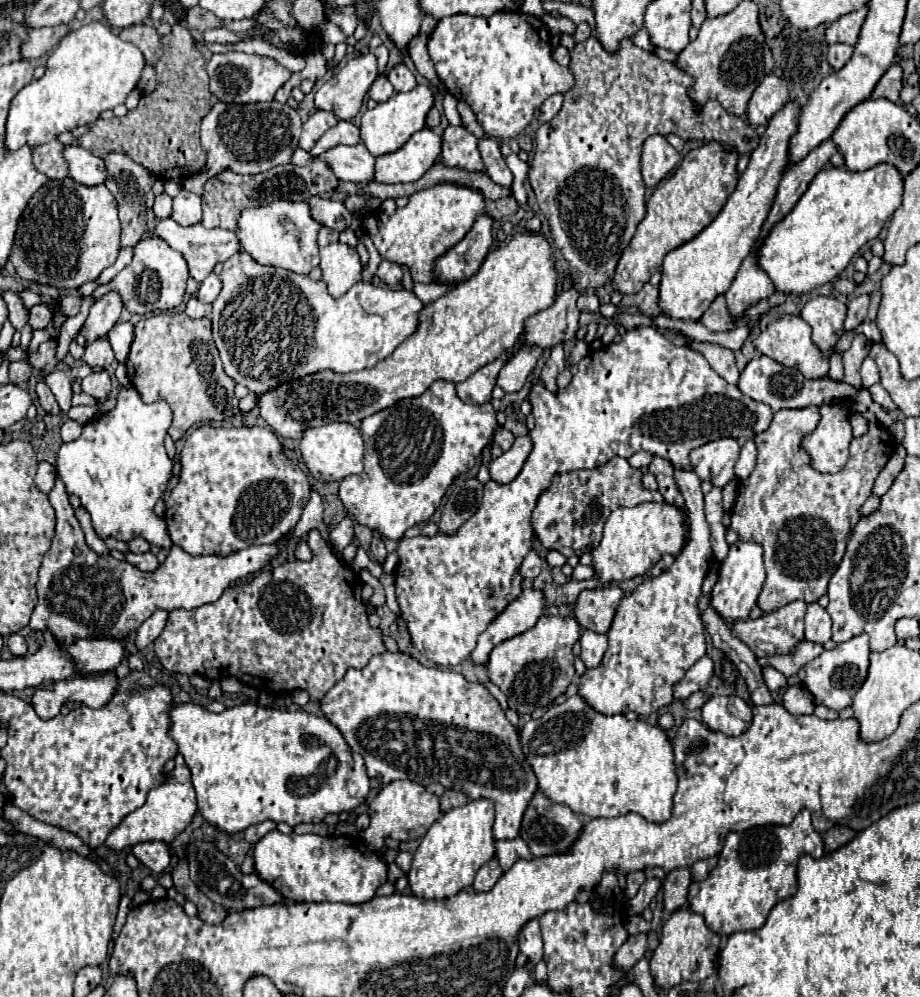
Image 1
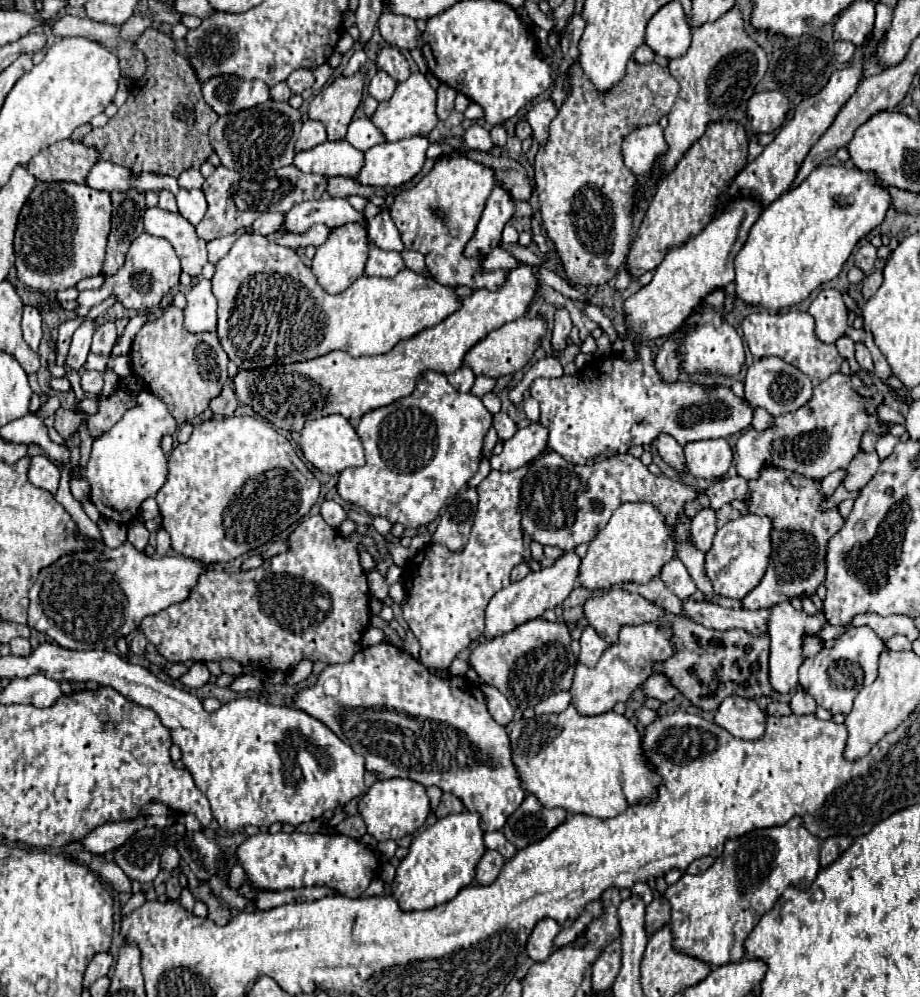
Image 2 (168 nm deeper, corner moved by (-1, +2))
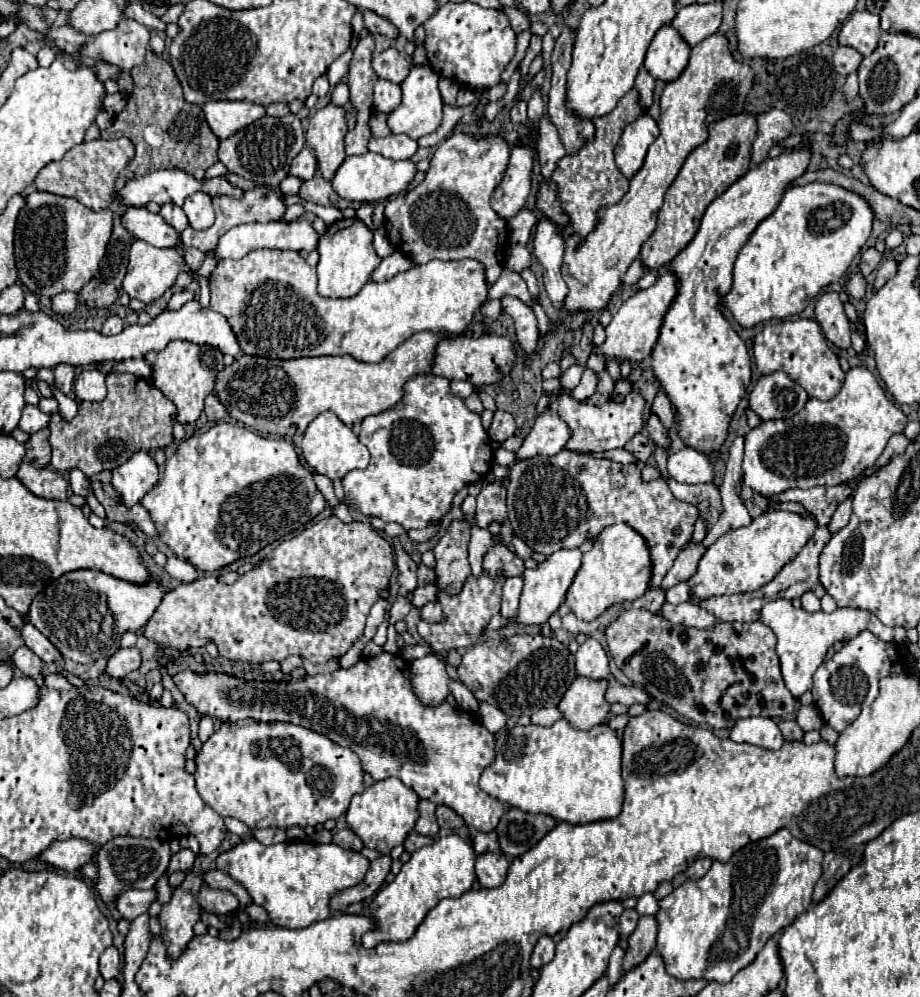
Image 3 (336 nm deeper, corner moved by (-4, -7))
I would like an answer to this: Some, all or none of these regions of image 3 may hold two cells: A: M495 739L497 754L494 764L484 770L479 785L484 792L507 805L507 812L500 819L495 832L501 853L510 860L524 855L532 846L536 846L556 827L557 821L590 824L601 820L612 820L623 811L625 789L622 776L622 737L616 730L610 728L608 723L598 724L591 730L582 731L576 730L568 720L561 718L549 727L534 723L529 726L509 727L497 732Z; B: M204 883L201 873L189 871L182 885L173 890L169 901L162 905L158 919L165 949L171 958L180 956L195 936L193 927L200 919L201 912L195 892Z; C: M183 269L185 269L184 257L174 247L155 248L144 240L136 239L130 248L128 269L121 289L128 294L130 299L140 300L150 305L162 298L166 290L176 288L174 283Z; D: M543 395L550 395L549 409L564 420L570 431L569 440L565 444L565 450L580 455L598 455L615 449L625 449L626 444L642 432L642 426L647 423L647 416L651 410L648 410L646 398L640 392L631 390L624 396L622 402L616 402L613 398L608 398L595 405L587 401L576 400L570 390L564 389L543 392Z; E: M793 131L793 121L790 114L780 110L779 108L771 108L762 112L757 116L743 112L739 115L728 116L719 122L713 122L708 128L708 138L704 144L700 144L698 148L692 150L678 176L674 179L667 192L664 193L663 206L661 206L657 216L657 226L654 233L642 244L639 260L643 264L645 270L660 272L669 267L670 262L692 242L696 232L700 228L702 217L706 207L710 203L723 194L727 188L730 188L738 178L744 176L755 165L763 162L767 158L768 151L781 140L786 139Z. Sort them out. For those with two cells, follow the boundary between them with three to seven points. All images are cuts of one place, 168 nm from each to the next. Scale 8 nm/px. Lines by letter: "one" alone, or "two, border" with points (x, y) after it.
A: two, border (507, 807), (519, 807), (524, 811), (532, 813), (546, 813), (556, 821)
B: one
C: one
D: one
E: two, border (756, 116), (756, 133), (750, 150), (750, 161), (752, 163)

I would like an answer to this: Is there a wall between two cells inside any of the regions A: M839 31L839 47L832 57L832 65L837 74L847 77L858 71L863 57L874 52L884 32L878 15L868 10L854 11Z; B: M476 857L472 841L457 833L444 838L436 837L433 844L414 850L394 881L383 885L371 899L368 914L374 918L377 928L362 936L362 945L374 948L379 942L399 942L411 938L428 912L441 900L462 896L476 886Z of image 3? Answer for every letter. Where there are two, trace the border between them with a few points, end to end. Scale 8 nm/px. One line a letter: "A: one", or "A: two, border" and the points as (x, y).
A: two, border (839, 46), (854, 47), (863, 56)
B: one

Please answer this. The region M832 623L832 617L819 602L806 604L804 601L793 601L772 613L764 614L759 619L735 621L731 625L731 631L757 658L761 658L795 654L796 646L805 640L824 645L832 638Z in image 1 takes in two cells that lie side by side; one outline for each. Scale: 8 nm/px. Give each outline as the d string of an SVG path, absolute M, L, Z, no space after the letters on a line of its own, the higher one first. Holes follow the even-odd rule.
M793 601L772 613L764 614L759 619L735 621L731 625L731 631L750 648L757 658L795 654L796 646L805 641L806 611L807 604L804 601Z
M819 602L807 604L805 614L805 640L824 645L832 638L832 617Z

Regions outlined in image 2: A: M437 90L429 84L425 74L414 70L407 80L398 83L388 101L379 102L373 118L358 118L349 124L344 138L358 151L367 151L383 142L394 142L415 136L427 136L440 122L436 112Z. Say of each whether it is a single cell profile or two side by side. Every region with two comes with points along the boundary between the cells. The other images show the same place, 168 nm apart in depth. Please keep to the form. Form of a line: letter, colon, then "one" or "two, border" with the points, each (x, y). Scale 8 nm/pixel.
A: two, border (371, 118), (371, 122), (381, 132), (386, 141)

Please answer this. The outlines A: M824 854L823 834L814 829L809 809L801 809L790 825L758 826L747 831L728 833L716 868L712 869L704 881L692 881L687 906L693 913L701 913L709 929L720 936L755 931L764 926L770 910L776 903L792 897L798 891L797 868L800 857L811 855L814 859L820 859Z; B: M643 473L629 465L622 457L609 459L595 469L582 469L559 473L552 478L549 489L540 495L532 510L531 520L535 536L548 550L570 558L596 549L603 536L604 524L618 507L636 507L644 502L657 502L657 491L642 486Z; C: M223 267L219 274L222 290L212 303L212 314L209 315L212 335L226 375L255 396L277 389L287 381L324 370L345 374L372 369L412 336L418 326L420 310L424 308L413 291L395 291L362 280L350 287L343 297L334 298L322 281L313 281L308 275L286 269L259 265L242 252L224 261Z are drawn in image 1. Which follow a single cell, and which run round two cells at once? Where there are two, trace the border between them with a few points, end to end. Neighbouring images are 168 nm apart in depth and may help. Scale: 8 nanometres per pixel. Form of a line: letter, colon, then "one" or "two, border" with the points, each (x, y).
A: one
B: one
C: one

